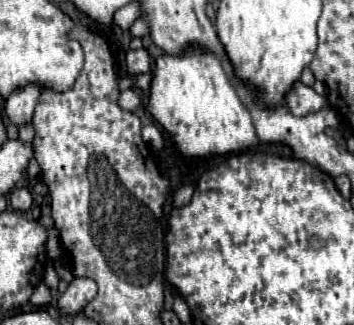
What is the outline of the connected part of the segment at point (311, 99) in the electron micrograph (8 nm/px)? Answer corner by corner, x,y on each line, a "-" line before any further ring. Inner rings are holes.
295,83
293,89
285,97
285,103
295,117
305,117
309,113
321,111
325,107
325,97
315,93
313,87
307,87
303,83

